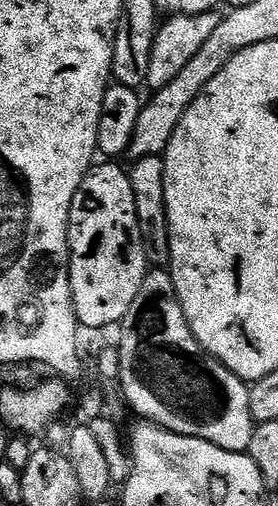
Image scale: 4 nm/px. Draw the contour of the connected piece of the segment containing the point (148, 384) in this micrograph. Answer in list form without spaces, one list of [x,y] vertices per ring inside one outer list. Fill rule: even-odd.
[[[153,268],[147,272],[137,298],[133,300],[133,305],[119,326],[119,331],[121,336],[117,341],[117,347],[121,358],[121,370],[118,382],[124,403],[129,408],[131,406],[142,421],[153,423],[171,433],[199,437],[223,450],[246,452],[255,425],[252,411],[249,410],[250,387],[220,360],[214,360],[197,342],[196,336],[189,329],[181,304],[175,298],[170,271]]]

